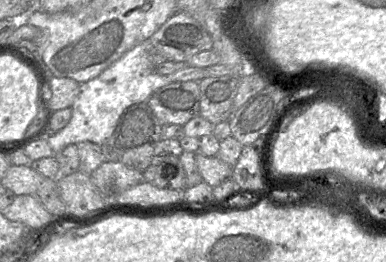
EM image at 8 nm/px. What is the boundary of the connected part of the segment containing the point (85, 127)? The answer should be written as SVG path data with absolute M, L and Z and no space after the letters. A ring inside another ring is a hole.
M150 39L137 44L97 77L80 84L80 92L73 102L72 115L67 125L48 137L48 144L54 154L69 144L89 141L102 145L114 132L118 119L129 106L146 102L157 89L172 83L168 75L155 72L149 59Z

